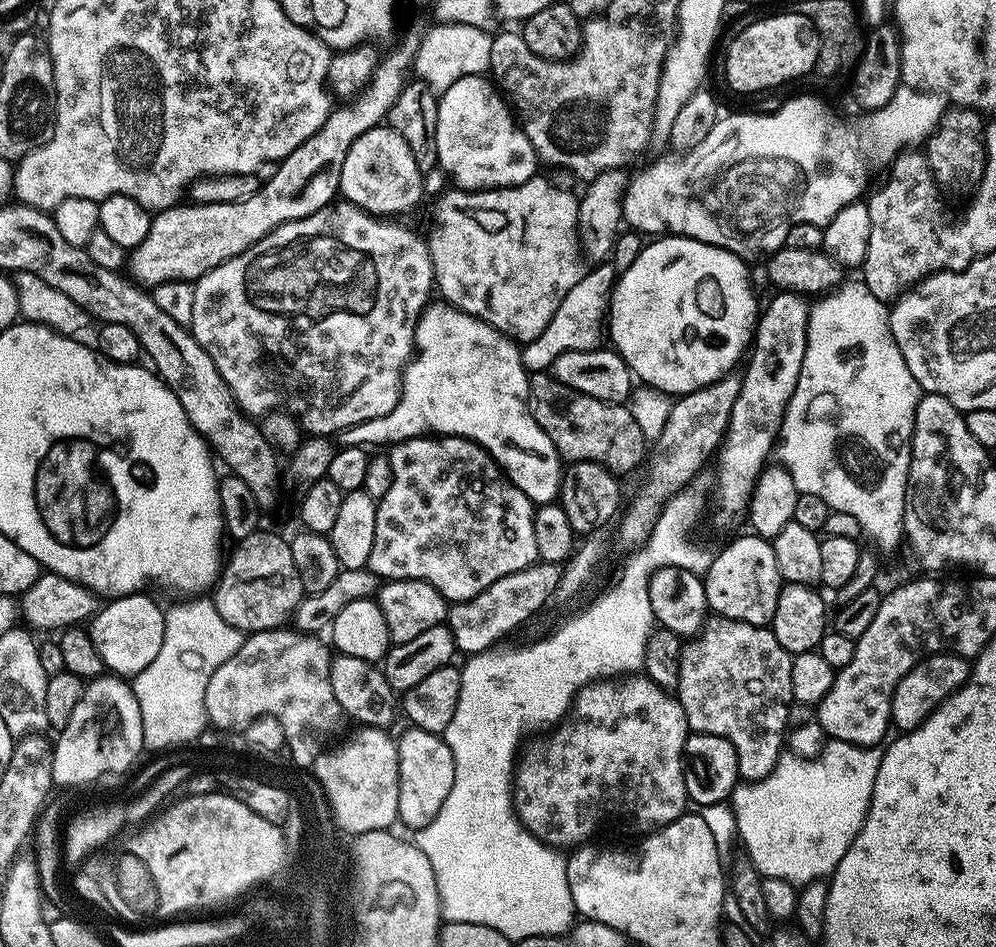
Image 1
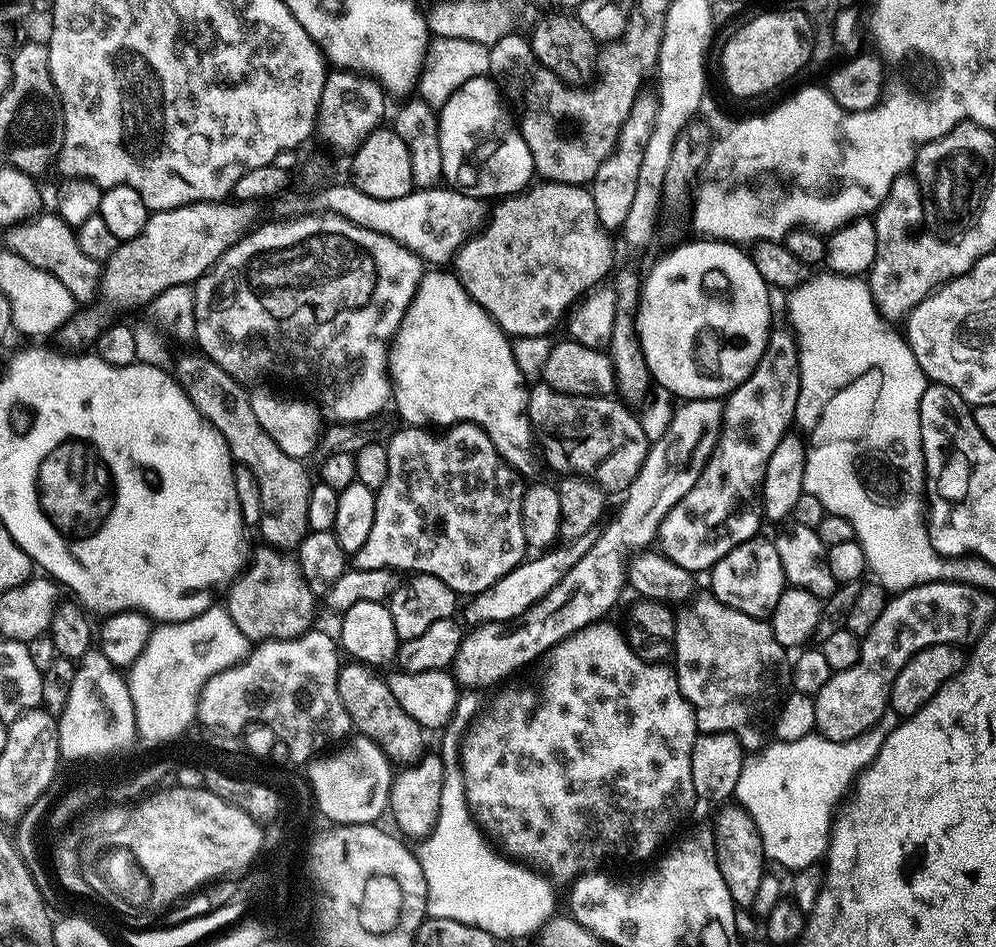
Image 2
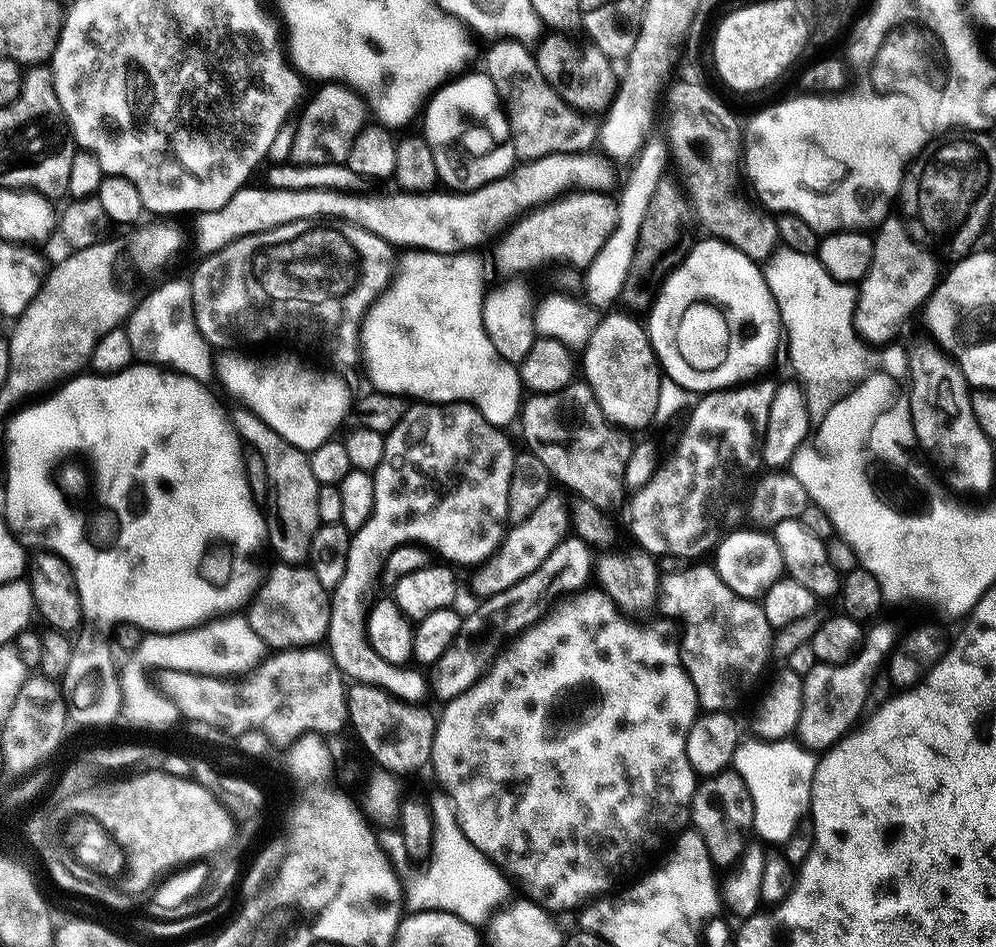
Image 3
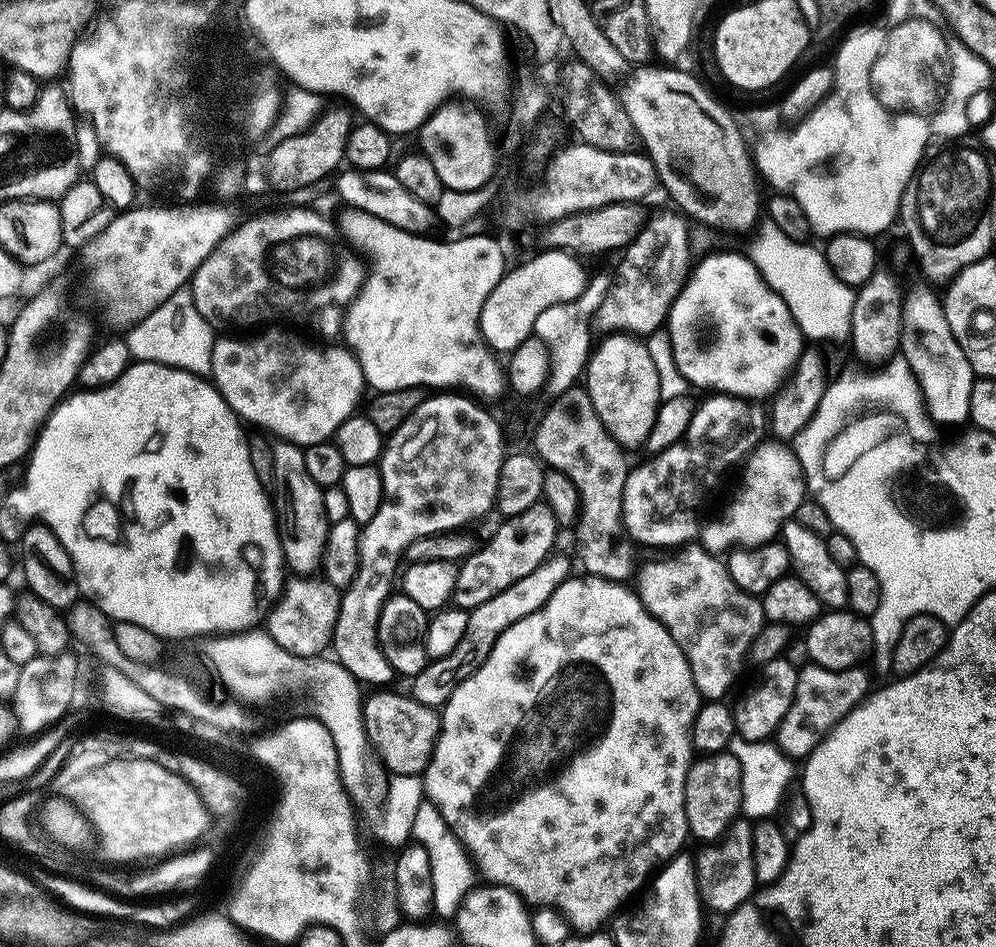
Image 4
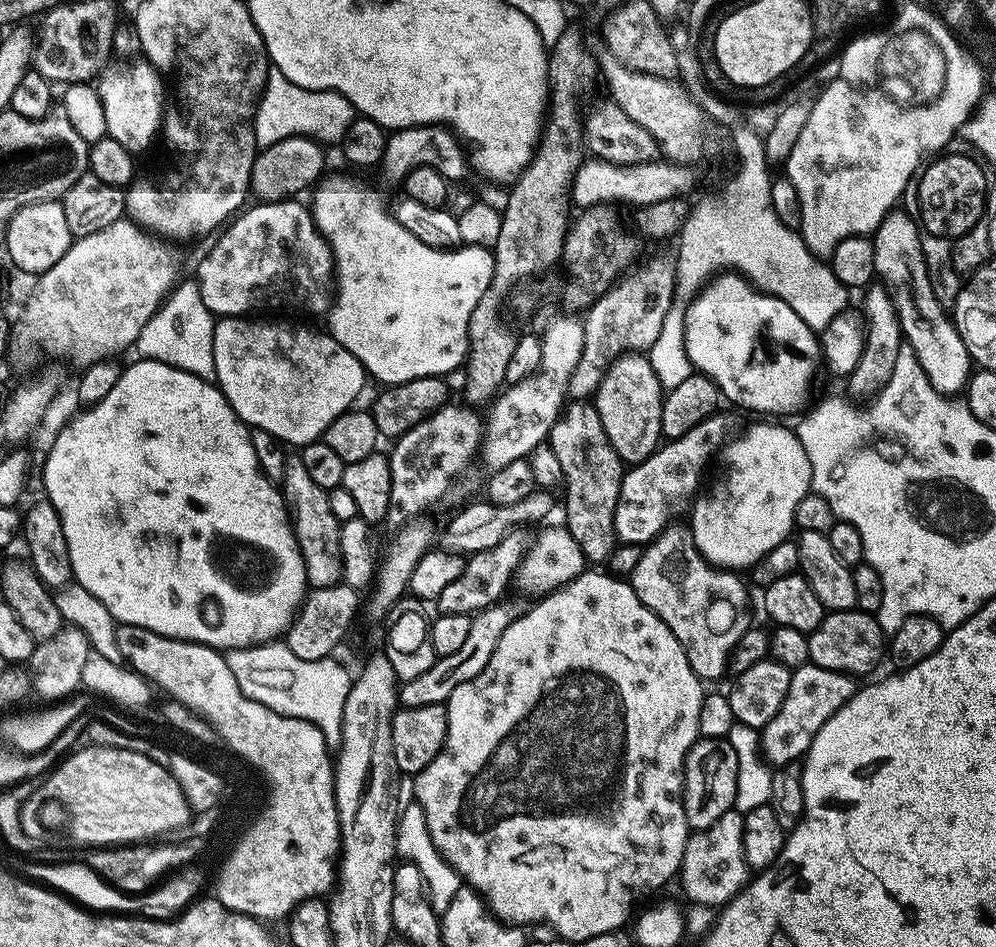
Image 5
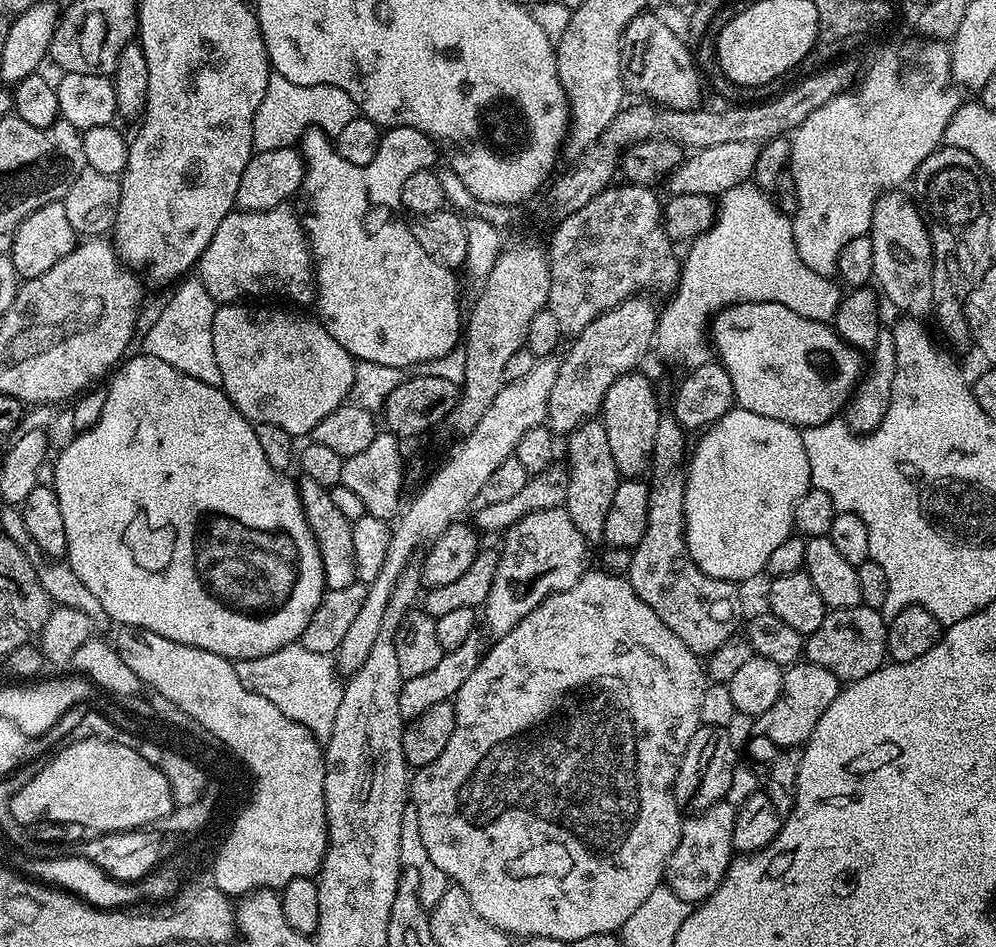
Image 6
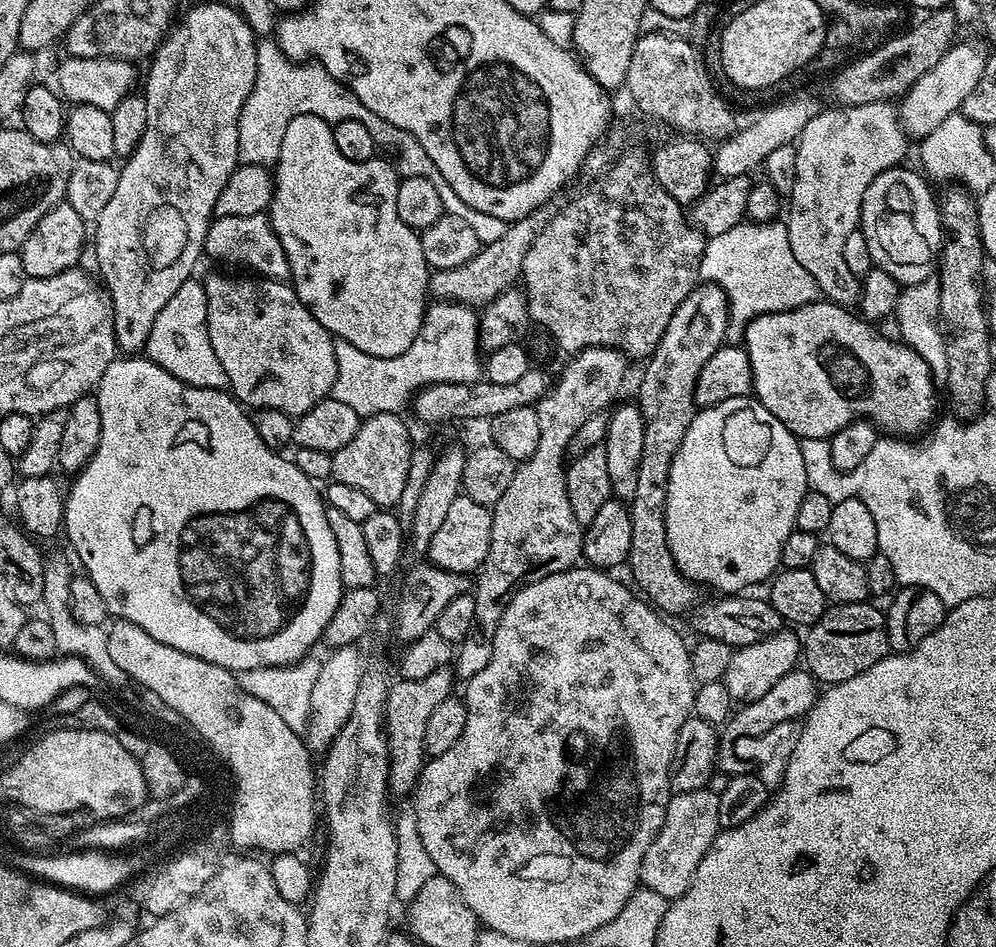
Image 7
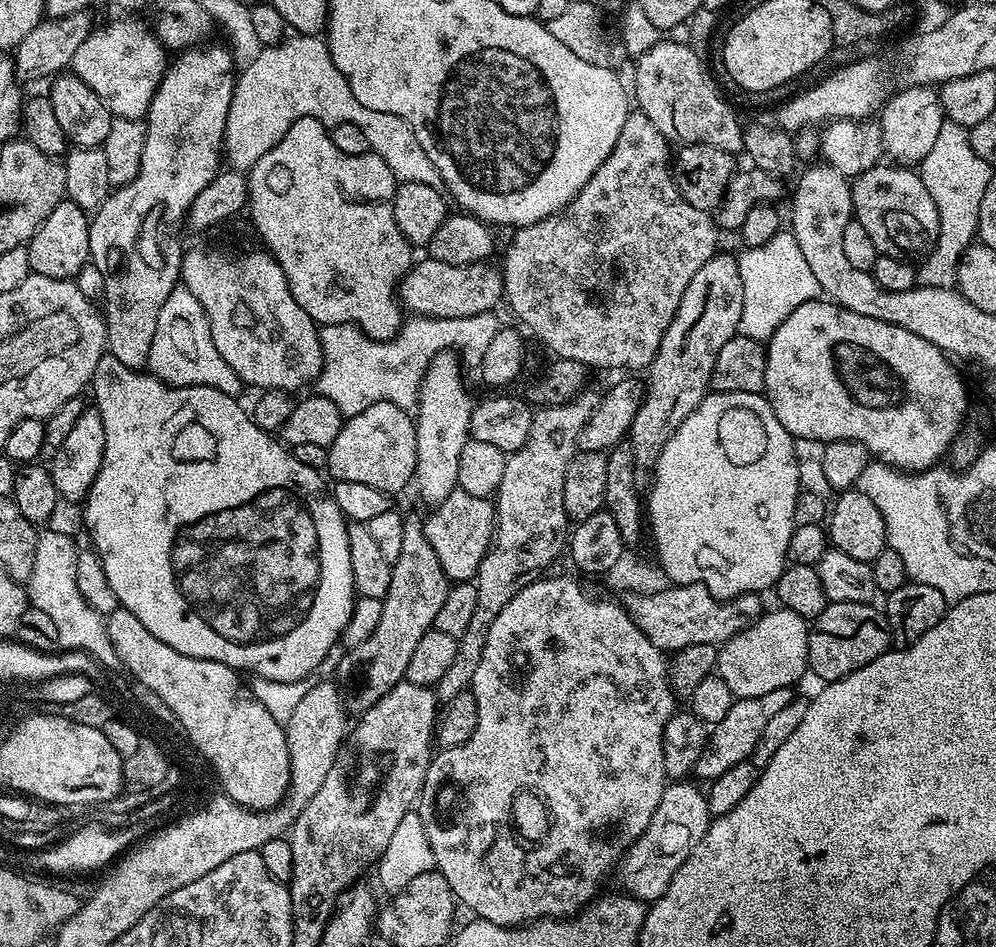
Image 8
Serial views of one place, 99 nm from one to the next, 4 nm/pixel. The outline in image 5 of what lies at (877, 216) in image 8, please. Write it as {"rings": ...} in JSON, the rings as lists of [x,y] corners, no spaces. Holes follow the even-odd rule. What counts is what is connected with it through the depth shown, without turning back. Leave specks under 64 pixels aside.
{"rings":[[[893,210],[877,226],[872,241],[872,267],[879,283],[888,289],[900,319],[900,330],[922,366],[926,378],[941,394],[965,391],[968,377],[974,371],[974,361],[969,356],[958,334],[953,317],[946,313],[946,306],[938,302],[934,286],[928,277],[926,258],[918,226],[904,210]]]}

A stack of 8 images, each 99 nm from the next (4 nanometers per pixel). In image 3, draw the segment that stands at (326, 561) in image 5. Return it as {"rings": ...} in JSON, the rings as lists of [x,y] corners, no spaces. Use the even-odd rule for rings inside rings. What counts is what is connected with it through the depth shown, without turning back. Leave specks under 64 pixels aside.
{"rings":[[[243,406],[230,412],[231,427],[236,429],[241,441],[266,462],[266,474],[270,485],[270,499],[266,504],[266,540],[276,551],[275,559],[286,564],[303,565],[310,554],[310,542],[320,529],[318,518],[318,490],[320,484],[310,470],[308,453],[286,442],[282,434],[270,430],[258,414]]]}

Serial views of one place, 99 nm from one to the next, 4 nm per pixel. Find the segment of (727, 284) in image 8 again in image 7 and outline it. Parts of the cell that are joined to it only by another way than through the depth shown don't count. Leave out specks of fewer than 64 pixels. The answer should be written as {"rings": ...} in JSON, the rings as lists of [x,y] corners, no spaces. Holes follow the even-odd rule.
{"rings":[[[697,283],[696,287],[690,290],[690,294],[686,294],[682,306],[678,306],[678,310],[674,310],[674,318],[670,318],[670,326],[666,326],[658,346],[643,365],[644,373],[640,376],[638,407],[644,419],[644,449],[642,450],[642,462],[638,466],[638,494],[634,494],[634,498],[630,502],[630,554],[626,564],[627,567],[632,567],[633,581],[631,580],[631,583],[637,589],[641,588],[639,591],[646,597],[647,603],[668,618],[680,616],[683,612],[691,613],[698,603],[697,585],[680,573],[666,542],[664,499],[668,489],[668,471],[694,415],[692,395],[694,386],[698,382],[698,374],[702,374],[702,366],[706,366],[706,362],[710,362],[710,358],[714,358],[716,351],[725,343],[724,335],[727,332],[730,332],[730,321],[726,294],[714,283]]]}

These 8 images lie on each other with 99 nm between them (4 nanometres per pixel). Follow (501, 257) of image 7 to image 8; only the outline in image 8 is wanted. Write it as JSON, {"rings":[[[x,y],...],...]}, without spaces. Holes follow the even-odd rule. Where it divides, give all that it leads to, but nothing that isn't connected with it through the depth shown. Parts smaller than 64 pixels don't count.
{"rings":[[[431,258],[417,259],[398,283],[398,300],[409,313],[435,319],[470,318],[491,312],[504,296],[504,273],[492,262],[454,266]]]}

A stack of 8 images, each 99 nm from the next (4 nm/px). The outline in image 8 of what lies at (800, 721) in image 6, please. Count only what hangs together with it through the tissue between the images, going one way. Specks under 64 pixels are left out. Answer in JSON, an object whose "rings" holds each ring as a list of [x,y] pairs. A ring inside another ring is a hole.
{"rings":[[[783,688],[770,690],[770,694],[733,699],[730,714],[726,714],[726,718],[722,718],[722,722],[718,722],[711,729],[708,747],[705,748],[702,758],[698,758],[695,775],[701,776],[704,782],[711,782],[718,778],[718,774],[730,770],[730,766],[749,759],[758,746],[758,738],[762,738],[762,730],[766,730],[766,726],[770,723],[770,718],[774,718],[774,714],[778,714],[778,710],[782,710],[782,706],[786,706],[793,698],[793,689]]]}

